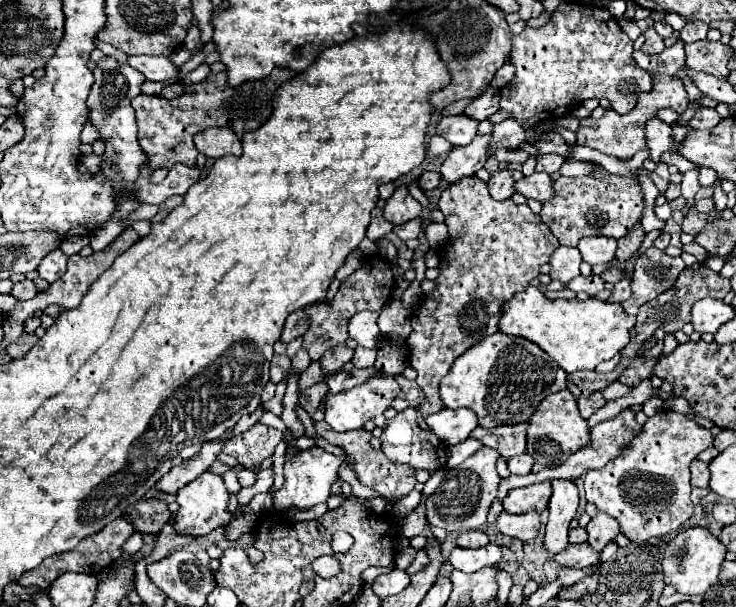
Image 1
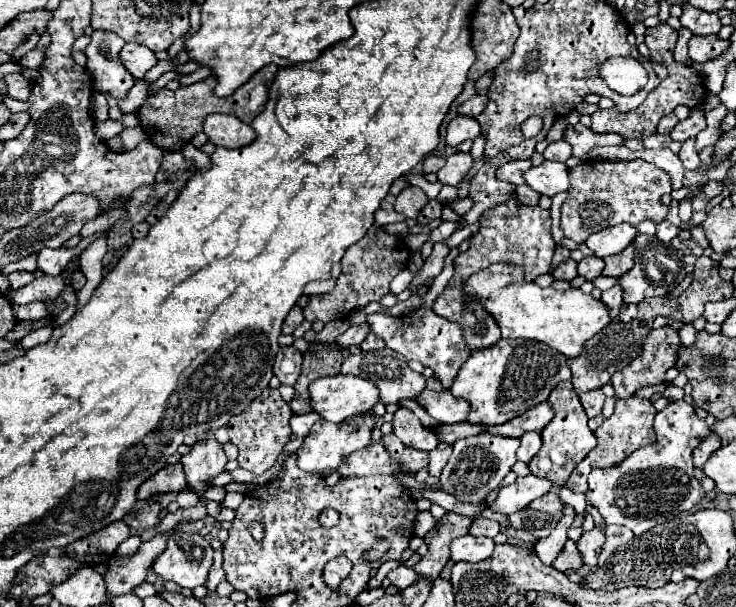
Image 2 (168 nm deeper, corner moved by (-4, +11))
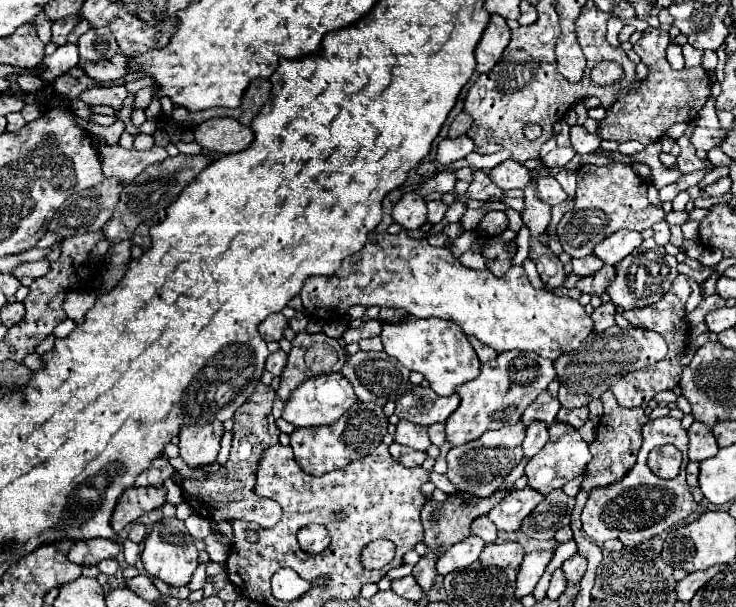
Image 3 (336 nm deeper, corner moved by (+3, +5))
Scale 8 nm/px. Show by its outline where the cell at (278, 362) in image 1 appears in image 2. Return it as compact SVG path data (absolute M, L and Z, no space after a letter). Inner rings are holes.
M295 346L279 348L273 364L273 372L282 384L294 385L301 373L303 354Z

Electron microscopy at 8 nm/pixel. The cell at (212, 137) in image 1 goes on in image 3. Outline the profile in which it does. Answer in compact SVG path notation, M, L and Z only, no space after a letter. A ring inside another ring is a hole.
M212 118L202 122L194 132L194 142L218 154L242 152L252 144L252 130L234 118Z

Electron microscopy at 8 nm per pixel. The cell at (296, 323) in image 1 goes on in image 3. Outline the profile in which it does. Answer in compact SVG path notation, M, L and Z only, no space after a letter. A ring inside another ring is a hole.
M280 312L280 314L270 314L260 326L258 332L266 342L278 342L282 338L284 328L288 326L288 318Z

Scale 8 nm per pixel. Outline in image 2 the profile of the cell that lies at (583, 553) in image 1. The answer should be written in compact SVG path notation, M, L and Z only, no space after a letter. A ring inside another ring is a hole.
M567 540L565 542L565 548L563 552L555 558L555 564L553 564L557 570L561 572L569 572L569 570L577 570L579 566L583 566L583 560L579 556L579 548L577 548L577 542L573 540Z

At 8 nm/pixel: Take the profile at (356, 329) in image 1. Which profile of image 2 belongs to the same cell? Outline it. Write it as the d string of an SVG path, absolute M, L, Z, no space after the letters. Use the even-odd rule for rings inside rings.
M456 247L445 257L441 273L435 277L429 292L423 296L423 304L421 304L421 308L417 312L405 314L405 318L403 316L389 316L389 314L369 314L367 316L367 324L369 324L371 332L375 332L379 338L383 338L387 348L395 350L397 354L405 356L407 360L419 360L421 364L433 368L433 372L437 374L437 378L443 382L445 388L451 386L459 366L471 356L471 350L467 348L467 344L463 340L461 328L457 324L437 316L431 310L431 304L435 302L437 296L452 278L454 274L453 261L459 254L460 252Z

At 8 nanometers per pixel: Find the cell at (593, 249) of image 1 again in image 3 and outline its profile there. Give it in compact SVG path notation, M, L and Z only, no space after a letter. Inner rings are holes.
M620 230L612 236L608 236L604 242L600 242L594 248L594 254L604 260L606 264L616 264L624 260L630 252L634 252L642 244L642 236L634 230Z

